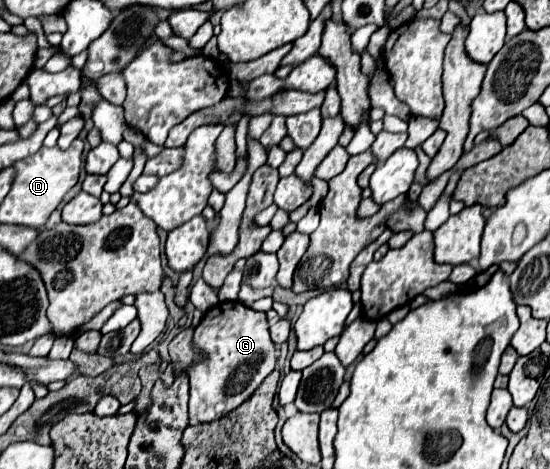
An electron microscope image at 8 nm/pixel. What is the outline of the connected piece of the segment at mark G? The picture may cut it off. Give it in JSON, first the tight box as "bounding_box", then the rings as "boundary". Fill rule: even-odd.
{"bounding_box":[182,302,276,424],"boundary":[[[222,302],[210,308],[194,328],[192,344],[202,358],[182,372],[190,382],[190,424],[212,422],[226,416],[246,402],[276,368],[276,348],[270,340],[266,314],[254,312],[240,302]]]}

